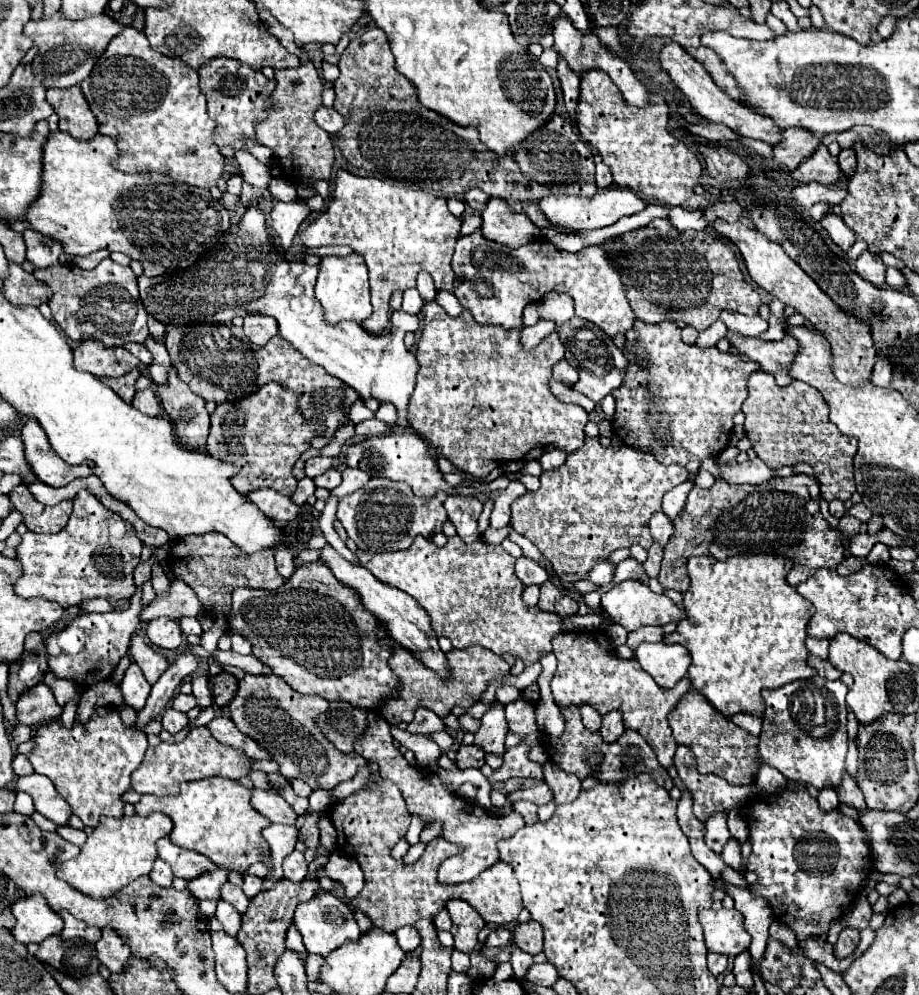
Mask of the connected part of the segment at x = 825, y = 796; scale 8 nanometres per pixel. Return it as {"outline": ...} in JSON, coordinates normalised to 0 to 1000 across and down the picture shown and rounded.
{"outline":[[[898,793],[898,795],[891,795],[891,811],[896,815],[904,815],[904,813],[911,813],[913,811],[913,803],[911,803],[911,797],[904,795],[904,793]]]}

